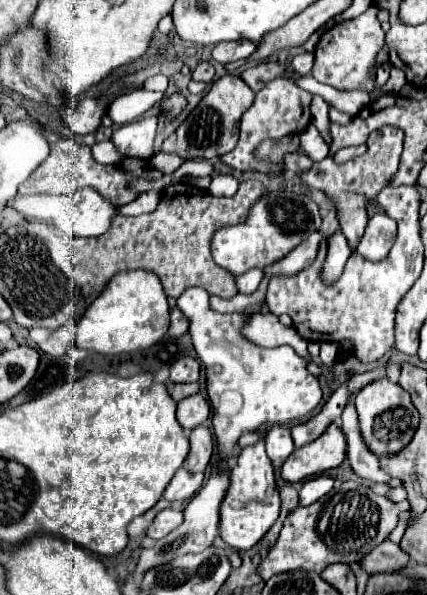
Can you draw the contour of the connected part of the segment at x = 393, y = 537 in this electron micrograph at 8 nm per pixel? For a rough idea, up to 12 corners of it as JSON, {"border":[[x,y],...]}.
{"border":[[409,510],[400,513],[399,524],[388,536],[396,543],[406,530],[406,520],[410,516]]}

